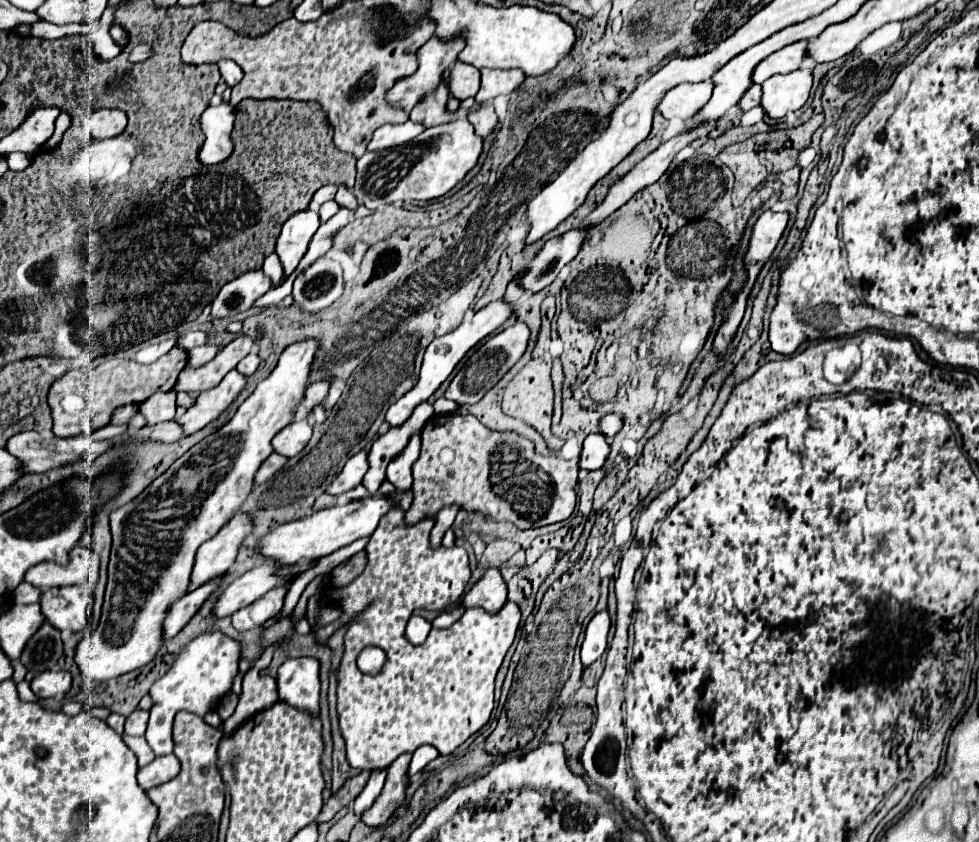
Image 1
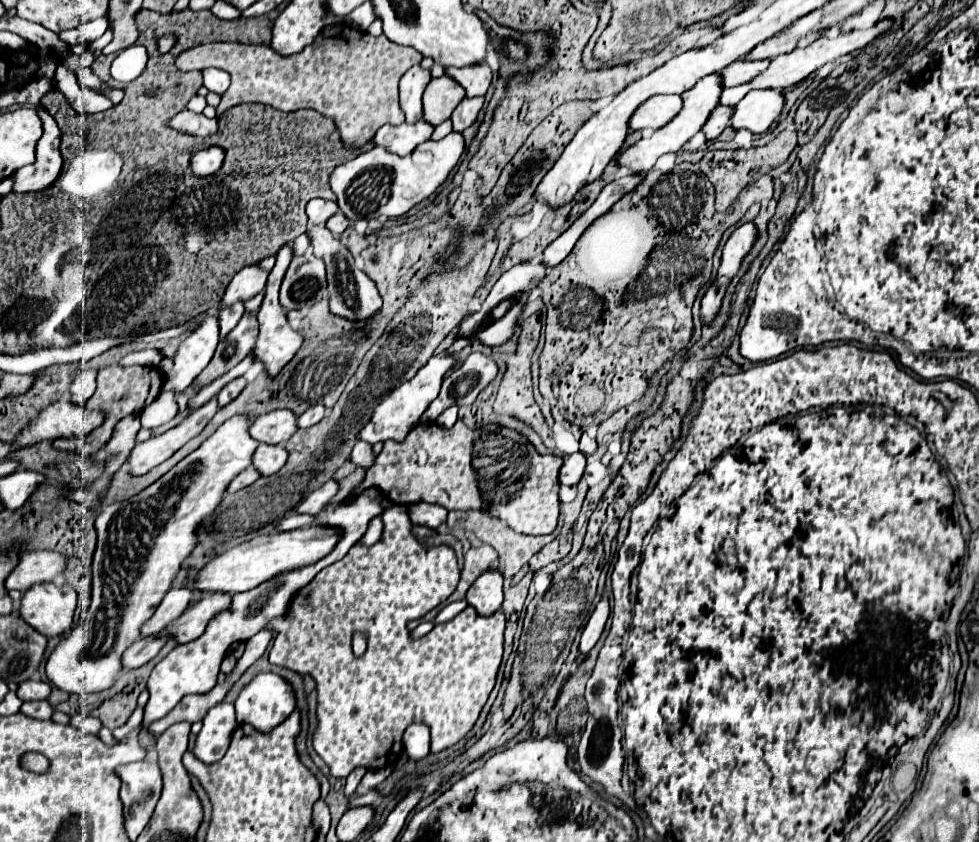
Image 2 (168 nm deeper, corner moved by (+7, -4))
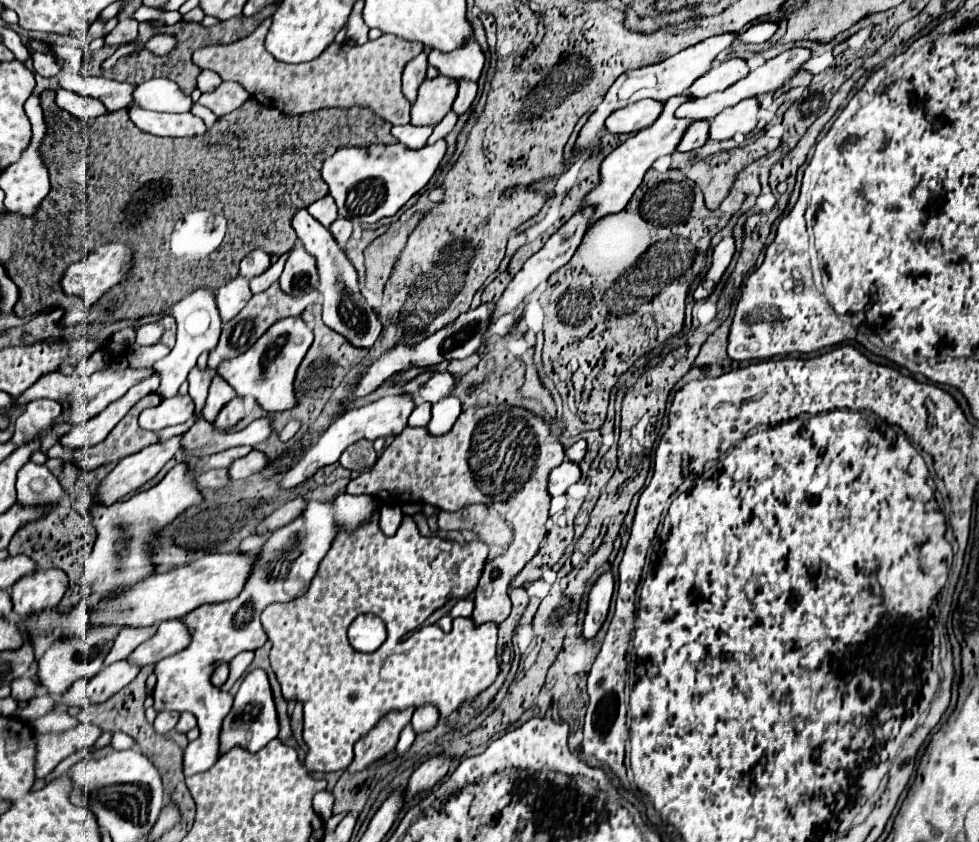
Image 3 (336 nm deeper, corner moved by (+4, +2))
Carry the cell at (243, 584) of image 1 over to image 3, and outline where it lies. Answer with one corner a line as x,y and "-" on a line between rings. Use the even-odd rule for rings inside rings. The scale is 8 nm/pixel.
167,621
161,623
151,639
141,643
129,657
127,661
139,669
145,665
155,665
161,659
175,655
177,651
185,649
189,643
189,631
183,627
183,621

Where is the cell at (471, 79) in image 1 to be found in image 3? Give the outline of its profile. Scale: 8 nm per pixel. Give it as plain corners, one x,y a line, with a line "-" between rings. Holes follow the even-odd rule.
437,75
435,79
425,79
419,85
415,103
411,105
411,123
413,125
435,125
449,111
455,101
457,87
453,79

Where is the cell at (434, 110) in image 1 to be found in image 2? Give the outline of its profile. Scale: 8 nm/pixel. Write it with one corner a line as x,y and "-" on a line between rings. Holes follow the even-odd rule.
420,65
408,69
400,79
400,107
406,113
406,123
416,123
424,117
422,95
431,79
430,70

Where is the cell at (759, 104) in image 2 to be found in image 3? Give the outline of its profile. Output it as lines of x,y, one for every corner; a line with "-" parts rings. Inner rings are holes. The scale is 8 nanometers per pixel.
743,99
735,107
723,109
717,117
709,121
709,139
725,141
735,133
751,133
757,125
757,99

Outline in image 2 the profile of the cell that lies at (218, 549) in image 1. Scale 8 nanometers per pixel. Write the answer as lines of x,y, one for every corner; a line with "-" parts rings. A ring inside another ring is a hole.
184,567
180,569
180,573
176,575
174,583
172,583
172,589
164,595
162,603
158,605
156,613
150,617
150,621
144,623
144,629
142,629
142,637
146,635
156,635
160,629
164,629
168,623
172,623
176,617
180,617
184,613
184,609
188,607
190,603
190,597
192,597
192,589
190,589
190,577
188,577
188,569
190,567

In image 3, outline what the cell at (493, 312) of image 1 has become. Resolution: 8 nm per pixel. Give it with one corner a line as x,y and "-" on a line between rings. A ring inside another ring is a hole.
395,391
393,395
389,395
389,397
385,397
385,399
379,399
379,401
375,401
375,403
369,403
369,405
363,405
363,407
357,407
357,409
347,411
347,413
341,415
335,423
331,423
331,427
319,437
319,443
315,443
315,445
301,457
301,461
299,461
291,471
287,471
287,475
283,475
279,487
281,487
281,489
293,489
293,487
297,487
299,483
311,479
321,467
337,463
339,457
341,457
341,453
343,453
351,443
357,443
359,439
375,441
377,437
399,435
399,433
407,427
407,419
409,419
409,415
411,415
413,409
415,409
413,395
401,395
399,391

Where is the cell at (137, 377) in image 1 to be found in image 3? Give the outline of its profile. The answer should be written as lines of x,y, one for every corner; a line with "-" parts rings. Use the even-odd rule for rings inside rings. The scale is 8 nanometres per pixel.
157,393
143,397
143,399
115,425
115,429
107,435
107,439
105,439
103,443
95,445
95,447
89,447
89,449
69,449
69,447
63,447
63,445
53,445
53,447
47,451
47,455
49,455
49,457
59,457
59,459
63,459
63,461
69,461
69,463
73,463
75,467
79,467
81,471
93,471
93,469
97,469
97,467
101,467
101,465
117,463
117,461
121,461
123,457
133,455
133,453
137,453
137,451
141,451
141,449
145,449
145,447
149,447
149,445
153,445
153,443
159,441
159,435
157,435
157,433
143,431
143,429
139,427
139,423
137,423
139,413
141,413
143,409
155,407
155,405
159,405
159,403
161,403
161,397
159,397

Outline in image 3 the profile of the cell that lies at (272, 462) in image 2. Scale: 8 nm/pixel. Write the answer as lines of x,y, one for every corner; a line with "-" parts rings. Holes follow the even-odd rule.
251,451
249,455
237,459
231,467
229,467
229,479
237,481
237,479
247,479
255,473
259,473
263,469
263,463
267,463
267,457
261,451

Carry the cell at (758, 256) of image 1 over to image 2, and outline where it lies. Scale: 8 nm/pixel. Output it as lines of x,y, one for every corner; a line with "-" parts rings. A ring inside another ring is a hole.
752,221
740,225
730,235
730,239
722,251
722,265
718,269
718,279
716,279
718,287
726,287
732,281
738,267
742,265
742,259
752,251
756,239
758,239
758,227

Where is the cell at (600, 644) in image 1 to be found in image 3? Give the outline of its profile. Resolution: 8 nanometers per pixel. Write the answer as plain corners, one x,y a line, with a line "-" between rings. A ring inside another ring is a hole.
605,571
595,585
589,591
589,599
587,599
587,611
585,611
585,621
583,621
583,637
585,639
593,639
597,635
597,631
601,629
607,611
609,611
609,603
611,603
611,595
613,595
613,573

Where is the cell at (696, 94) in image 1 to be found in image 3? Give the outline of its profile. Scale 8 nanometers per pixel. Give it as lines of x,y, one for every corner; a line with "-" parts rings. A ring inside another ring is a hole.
643,99
639,103
627,105
607,117
605,129
607,133
637,133
643,127
649,127
659,117
661,107
663,103
653,99

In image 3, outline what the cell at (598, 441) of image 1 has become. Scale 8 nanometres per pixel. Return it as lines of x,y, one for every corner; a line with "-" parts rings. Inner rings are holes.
565,459
557,469
551,471
551,475
549,475
549,483
547,483
547,493
549,493
551,497
561,495
561,493
567,491
569,485
577,483
579,477
581,477
579,465

